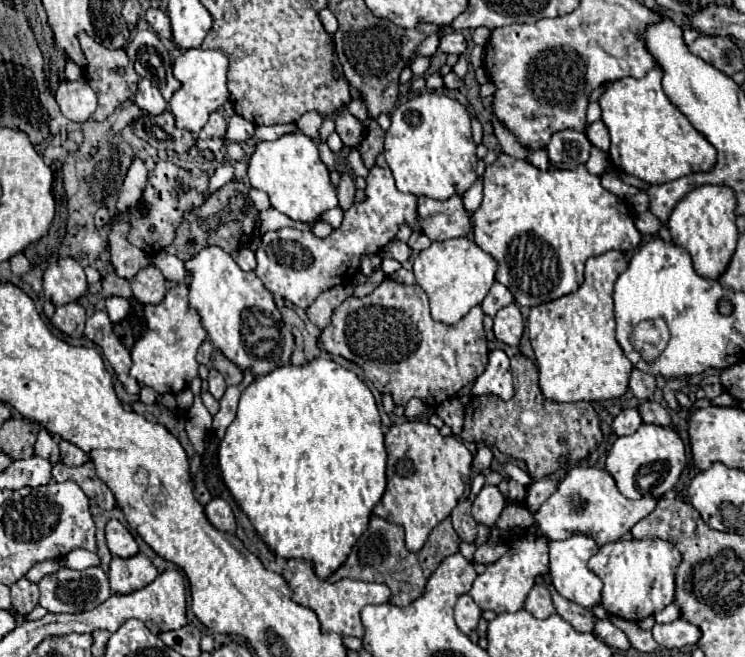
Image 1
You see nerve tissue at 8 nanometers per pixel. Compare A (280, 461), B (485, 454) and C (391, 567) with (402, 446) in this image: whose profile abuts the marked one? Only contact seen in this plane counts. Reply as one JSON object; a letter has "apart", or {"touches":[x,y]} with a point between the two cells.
{"A":{"touches":[385,473]},"B":{"touches":[471,463]},"C":{"touches":[404,531]}}

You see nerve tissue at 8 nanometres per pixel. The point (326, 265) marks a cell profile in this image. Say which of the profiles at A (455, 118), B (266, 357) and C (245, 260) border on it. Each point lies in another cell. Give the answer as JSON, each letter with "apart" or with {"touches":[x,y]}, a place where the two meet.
{"A":{"touches":[397,187]},"B":{"touches":[263,284]},"C":{"touches":[256,261]}}

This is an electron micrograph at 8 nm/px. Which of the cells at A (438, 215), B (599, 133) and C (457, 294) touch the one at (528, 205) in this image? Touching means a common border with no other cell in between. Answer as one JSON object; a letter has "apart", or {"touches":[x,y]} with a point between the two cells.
{"A":{"touches":[471,222]},"B":"apart","C":{"touches":[489,255]}}

